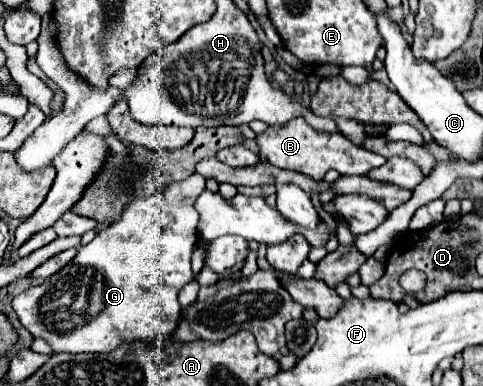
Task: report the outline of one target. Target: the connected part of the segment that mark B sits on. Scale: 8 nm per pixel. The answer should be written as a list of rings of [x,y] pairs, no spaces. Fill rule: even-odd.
[[[296,117],[286,125],[270,125],[262,135],[256,137],[256,143],[260,145],[260,153],[272,165],[304,173],[316,181],[322,181],[330,169],[336,169],[340,175],[368,175],[368,171],[386,163],[382,155],[356,147],[350,139],[344,139],[344,135],[340,133],[312,129],[302,117]]]

